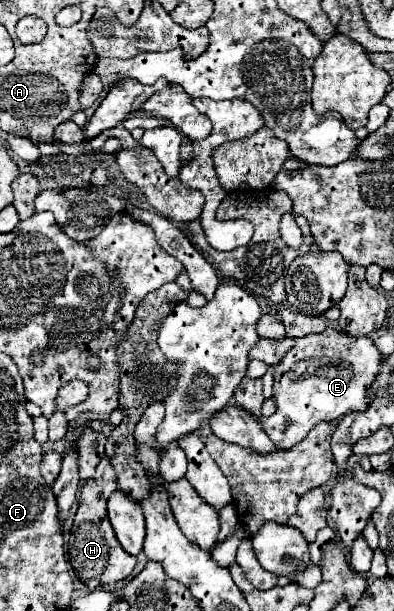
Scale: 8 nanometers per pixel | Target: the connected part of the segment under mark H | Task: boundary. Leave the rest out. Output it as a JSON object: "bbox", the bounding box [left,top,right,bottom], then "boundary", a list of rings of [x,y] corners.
{"bbox":[69,457,127,591],"boundary":[[[103,457],[95,475],[81,485],[79,509],[77,509],[77,515],[75,515],[75,521],[71,527],[71,537],[69,537],[69,559],[75,569],[75,575],[91,591],[95,591],[103,585],[111,585],[115,581],[127,579],[127,553],[123,551],[123,547],[119,545],[119,541],[111,529],[111,523],[107,519],[107,507],[105,507],[111,491],[115,491],[115,489],[117,489],[115,467],[111,465],[109,459]]]}

